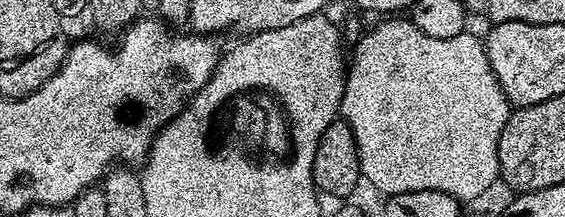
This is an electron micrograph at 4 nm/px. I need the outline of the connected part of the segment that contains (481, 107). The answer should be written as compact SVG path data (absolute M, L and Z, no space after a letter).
M394 17L392 21L380 24L374 28L369 35L364 35L356 43L356 52L351 52L350 62L346 67L346 74L344 76L344 92L342 93L342 101L340 102L340 115L350 125L350 129L354 133L354 141L358 145L358 157L360 158L360 174L372 187L377 187L381 191L381 196L387 197L390 195L397 195L398 193L406 193L407 191L441 191L442 193L450 193L454 198L461 201L467 201L467 199L476 199L479 195L484 195L492 187L492 182L497 182L500 166L498 165L498 137L502 137L502 129L506 125L508 116L510 114L510 104L506 93L500 89L500 82L498 77L494 77L494 69L490 69L490 61L488 60L488 54L484 48L483 42L474 36L468 35L469 33L462 33L458 37L430 37L430 33L422 33L422 29L418 29L418 25L412 22L408 17Z

